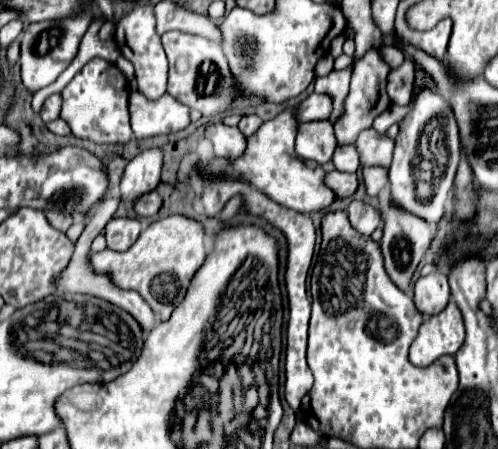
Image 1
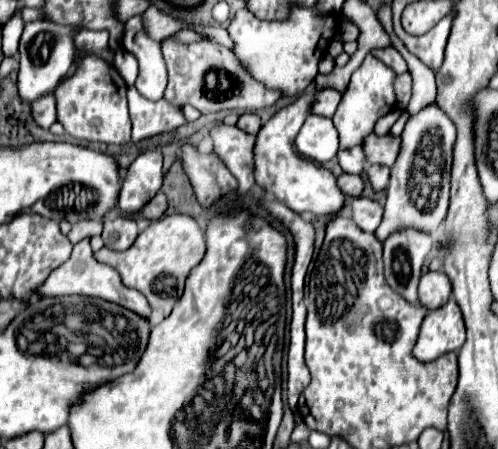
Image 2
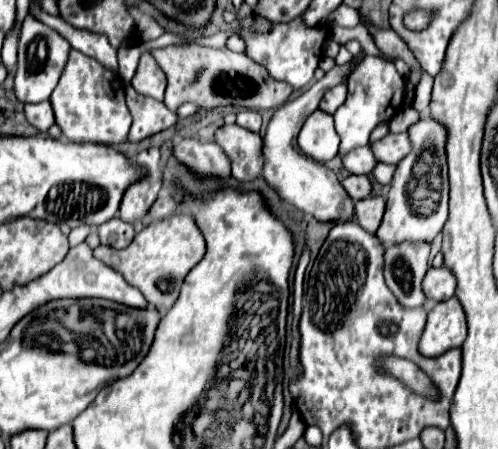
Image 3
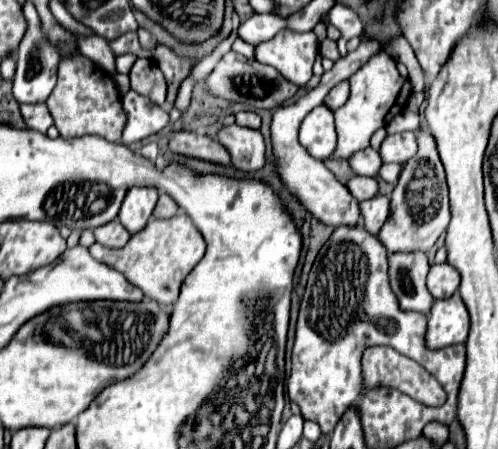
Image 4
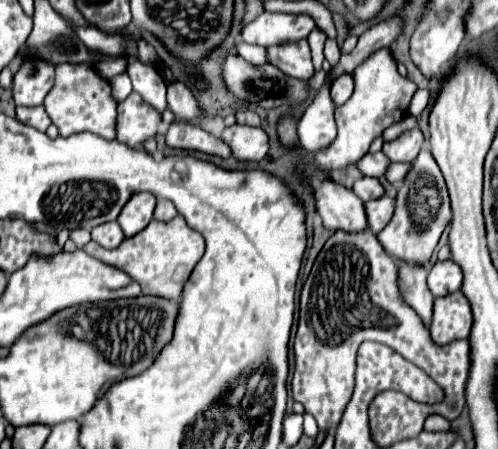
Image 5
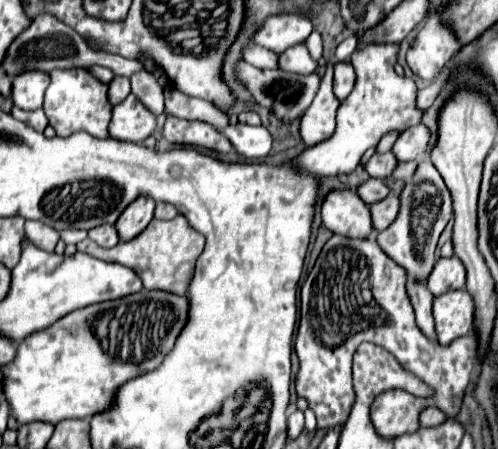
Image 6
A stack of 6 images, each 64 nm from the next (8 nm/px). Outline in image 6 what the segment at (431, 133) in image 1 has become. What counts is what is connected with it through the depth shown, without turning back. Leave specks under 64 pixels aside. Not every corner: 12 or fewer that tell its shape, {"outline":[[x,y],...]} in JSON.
{"outline":[[428,158],[376,236],[414,280],[434,266],[452,218],[450,192]]}

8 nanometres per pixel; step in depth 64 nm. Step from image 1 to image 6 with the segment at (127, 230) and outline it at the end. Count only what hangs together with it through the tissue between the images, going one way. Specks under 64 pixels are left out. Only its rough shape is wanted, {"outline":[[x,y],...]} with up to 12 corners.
{"outline":[[112,224],[96,226],[88,236],[102,248],[118,244]]}

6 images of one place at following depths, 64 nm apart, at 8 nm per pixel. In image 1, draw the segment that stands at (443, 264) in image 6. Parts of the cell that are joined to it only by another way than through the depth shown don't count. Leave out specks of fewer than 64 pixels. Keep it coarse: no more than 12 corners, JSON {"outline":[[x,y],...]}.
{"outline":[[446,274],[418,278],[414,306],[424,318],[450,300]]}

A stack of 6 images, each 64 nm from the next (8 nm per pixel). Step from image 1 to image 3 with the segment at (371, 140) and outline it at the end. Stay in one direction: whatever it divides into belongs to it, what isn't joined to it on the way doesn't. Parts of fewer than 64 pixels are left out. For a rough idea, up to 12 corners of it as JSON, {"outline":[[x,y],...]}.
{"outline":[[408,134],[372,142],[376,162],[398,164],[408,154]]}

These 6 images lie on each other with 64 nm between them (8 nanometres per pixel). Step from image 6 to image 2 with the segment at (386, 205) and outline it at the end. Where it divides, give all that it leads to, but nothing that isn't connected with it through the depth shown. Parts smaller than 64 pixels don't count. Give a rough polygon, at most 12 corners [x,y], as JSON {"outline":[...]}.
{"outline":[[368,198],[352,202],[352,218],[364,232],[376,232],[382,206]]}

